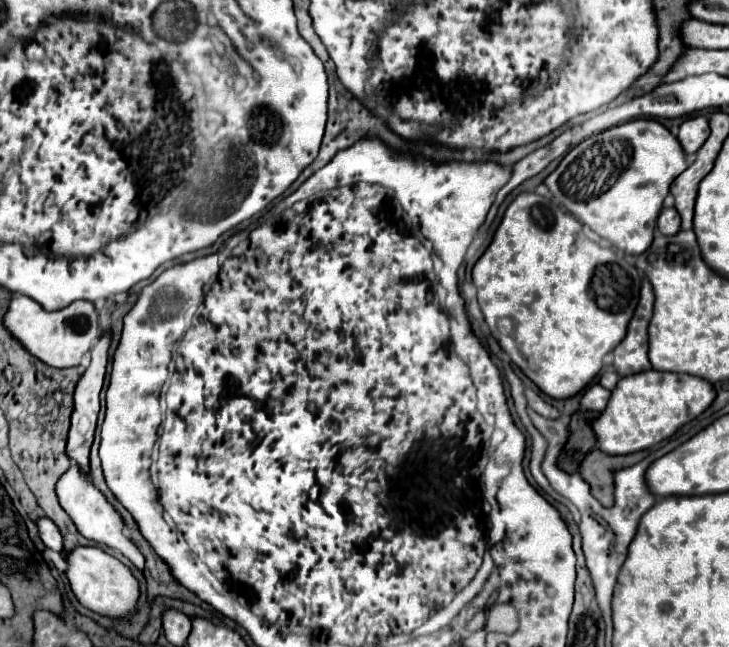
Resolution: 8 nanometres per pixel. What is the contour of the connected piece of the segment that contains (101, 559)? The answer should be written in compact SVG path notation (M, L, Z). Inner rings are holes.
M79 546L77 550L71 550L67 554L65 562L67 562L65 576L69 580L69 586L75 598L85 608L109 618L129 618L135 612L139 598L139 584L131 574L131 570L125 564L121 564L117 558L93 546Z

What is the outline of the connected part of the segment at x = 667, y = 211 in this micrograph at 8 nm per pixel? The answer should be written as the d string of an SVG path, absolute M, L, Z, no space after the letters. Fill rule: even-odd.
M675 206L671 208L663 208L661 214L659 214L659 220L657 220L657 226L663 234L677 234L681 230L681 218L679 218L679 212L675 210Z

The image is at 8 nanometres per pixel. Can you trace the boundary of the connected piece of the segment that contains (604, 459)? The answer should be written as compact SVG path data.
M593 448L581 462L579 466L579 476L591 486L591 494L603 504L611 506L613 504L613 474L621 468L633 466L639 460L643 460L649 452L633 452L629 456L609 456L597 448Z

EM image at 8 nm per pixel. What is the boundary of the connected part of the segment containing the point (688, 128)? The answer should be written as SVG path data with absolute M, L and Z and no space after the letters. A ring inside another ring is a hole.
M695 116L685 120L679 126L679 134L677 134L685 154L695 154L707 140L707 136L709 136L709 124L705 122L705 116Z

